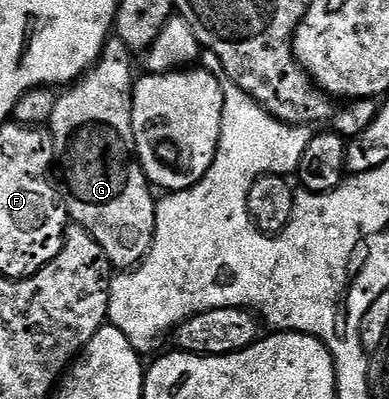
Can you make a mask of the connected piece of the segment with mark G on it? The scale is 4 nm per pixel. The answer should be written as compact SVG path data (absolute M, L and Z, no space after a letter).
M117 35L111 36L97 63L59 96L48 126L50 138L54 140L56 177L69 220L90 232L92 239L104 247L104 255L108 255L111 266L118 271L133 269L150 254L156 227L156 197L150 194L152 186L144 175L132 131L134 60L136 57L131 49Z

